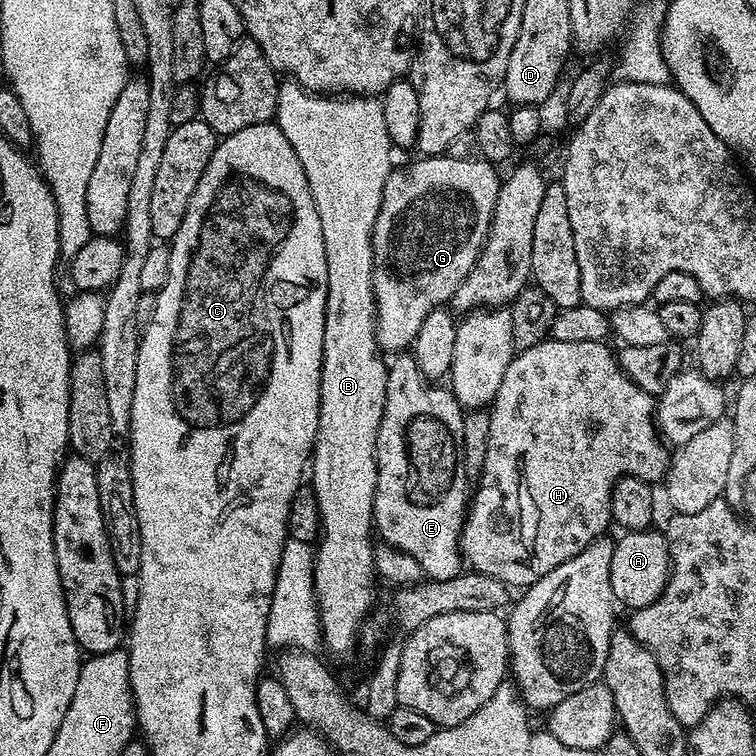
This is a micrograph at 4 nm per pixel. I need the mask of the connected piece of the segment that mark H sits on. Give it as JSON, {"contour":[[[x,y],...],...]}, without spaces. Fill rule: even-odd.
{"contour":[[[545,338],[529,349],[522,349],[513,355],[510,366],[506,366],[506,375],[498,394],[492,399],[488,417],[490,418],[490,446],[486,446],[486,464],[479,480],[475,481],[474,491],[470,496],[470,507],[464,518],[464,531],[460,533],[460,551],[467,567],[473,572],[490,574],[498,578],[512,590],[523,590],[528,585],[538,582],[550,570],[562,566],[574,554],[586,550],[590,542],[605,535],[608,526],[613,523],[611,514],[611,494],[615,484],[624,476],[637,476],[649,482],[663,481],[670,465],[670,448],[662,439],[656,426],[656,400],[642,390],[623,370],[615,351],[607,348],[605,341],[562,342]]]}

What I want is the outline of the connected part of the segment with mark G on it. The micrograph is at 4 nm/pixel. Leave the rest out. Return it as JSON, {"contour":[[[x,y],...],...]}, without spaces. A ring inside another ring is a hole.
{"contour":[[[445,154],[442,156],[426,156],[423,158],[416,158],[413,164],[408,164],[405,168],[400,166],[393,167],[392,173],[386,178],[386,186],[382,190],[382,206],[378,210],[378,218],[374,222],[374,230],[372,231],[372,249],[374,250],[374,298],[376,299],[376,340],[379,342],[381,349],[388,354],[400,354],[405,350],[411,349],[415,342],[415,336],[418,330],[421,329],[422,322],[425,321],[426,316],[434,311],[435,308],[443,308],[451,301],[454,290],[458,290],[458,286],[462,286],[462,282],[466,278],[466,274],[470,274],[470,270],[476,265],[476,260],[479,258],[481,252],[484,251],[484,241],[488,238],[488,231],[492,225],[492,215],[494,215],[494,202],[498,202],[498,190],[500,189],[502,180],[498,175],[496,177],[497,169],[493,167],[489,161],[483,158],[475,158],[476,160],[459,160],[458,157],[452,156],[453,154]]]}

